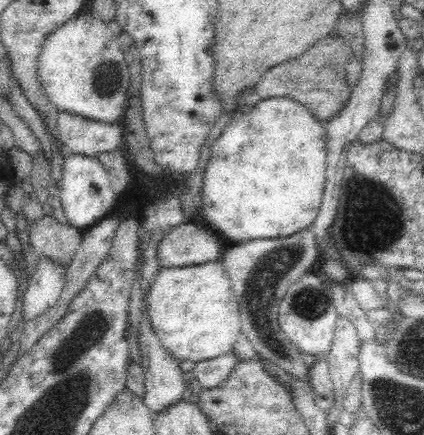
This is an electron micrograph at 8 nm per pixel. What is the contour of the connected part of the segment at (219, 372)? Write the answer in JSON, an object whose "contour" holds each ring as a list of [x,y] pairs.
{"contour":[[[233,352],[221,354],[216,358],[195,362],[193,372],[195,378],[206,389],[224,385],[228,376],[236,366],[237,356]]]}

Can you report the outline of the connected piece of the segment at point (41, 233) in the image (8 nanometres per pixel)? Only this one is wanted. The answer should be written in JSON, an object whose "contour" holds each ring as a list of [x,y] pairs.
{"contour":[[[46,214],[35,220],[27,231],[30,246],[39,257],[54,259],[66,268],[83,237],[76,227],[64,226],[55,217]]]}

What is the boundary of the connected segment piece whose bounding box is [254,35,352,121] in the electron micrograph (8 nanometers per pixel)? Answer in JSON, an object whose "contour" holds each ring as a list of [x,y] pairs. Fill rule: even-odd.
{"contour":[[[322,37],[298,58],[272,66],[263,74],[254,89],[264,100],[287,97],[300,103],[318,120],[328,121],[336,116],[351,98],[351,87],[344,80],[344,65],[351,53],[351,46],[342,37]]]}

